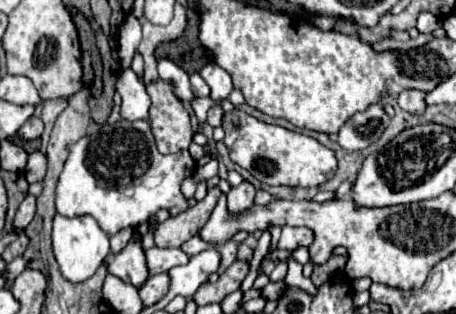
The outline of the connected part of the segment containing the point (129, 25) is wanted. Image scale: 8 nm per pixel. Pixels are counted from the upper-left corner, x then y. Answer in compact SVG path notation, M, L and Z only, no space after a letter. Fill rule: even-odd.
M127 16L127 20L121 24L119 30L119 60L121 70L127 70L131 66L131 58L141 42L141 24L135 16Z

